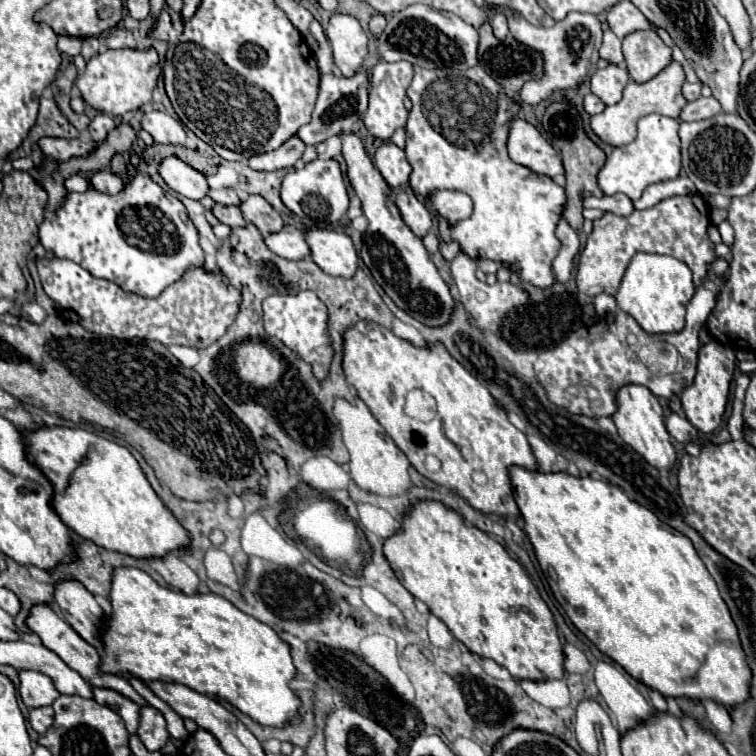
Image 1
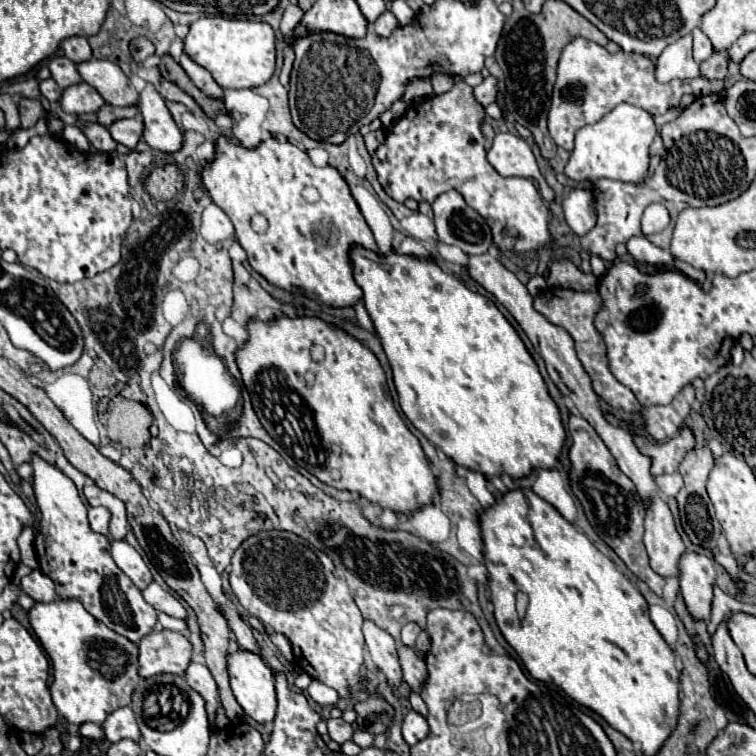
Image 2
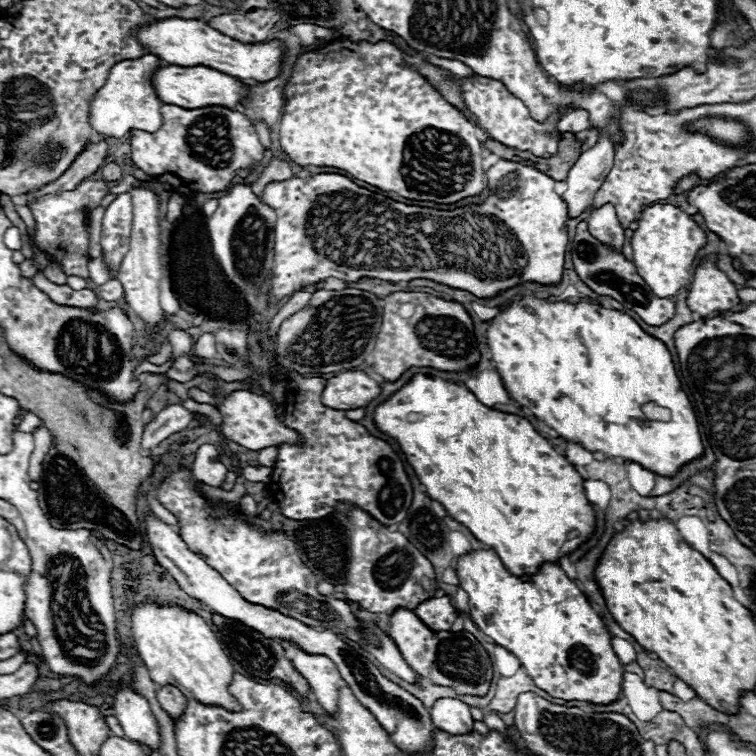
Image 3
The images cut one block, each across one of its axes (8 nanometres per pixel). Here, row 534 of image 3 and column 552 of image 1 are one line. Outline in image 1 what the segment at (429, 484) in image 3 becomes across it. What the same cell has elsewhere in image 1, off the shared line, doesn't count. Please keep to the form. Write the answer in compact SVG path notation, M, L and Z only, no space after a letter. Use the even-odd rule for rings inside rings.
M518 466L510 468L510 478L512 478L512 486L514 486L514 496L516 496L516 504L520 508L520 514L524 518L526 524L526 534L534 546L536 558L542 566L542 572L554 592L554 596L558 598L558 602L562 604L562 608L566 610L568 618L572 620L572 624L606 656L610 656L616 664L620 664L632 678L636 678L638 682L642 682L644 686L660 692L664 698L692 698L694 702L702 702L702 700L714 700L716 704L720 704L722 708L726 708L728 712L734 710L738 704L744 704L750 698L750 680L752 680L752 672L746 664L746 654L742 650L740 638L738 638L738 630L736 624L728 612L726 602L722 600L716 582L712 580L712 576L708 574L708 570L704 568L704 562L700 560L700 556L696 554L692 542L682 536L680 532L668 528L668 524L660 522L652 512L648 512L648 508L640 506L640 504L632 504L626 494L616 488L610 486L602 480L594 480L594 478L574 478L566 472L558 472L558 474L542 474L542 472L530 472Z

